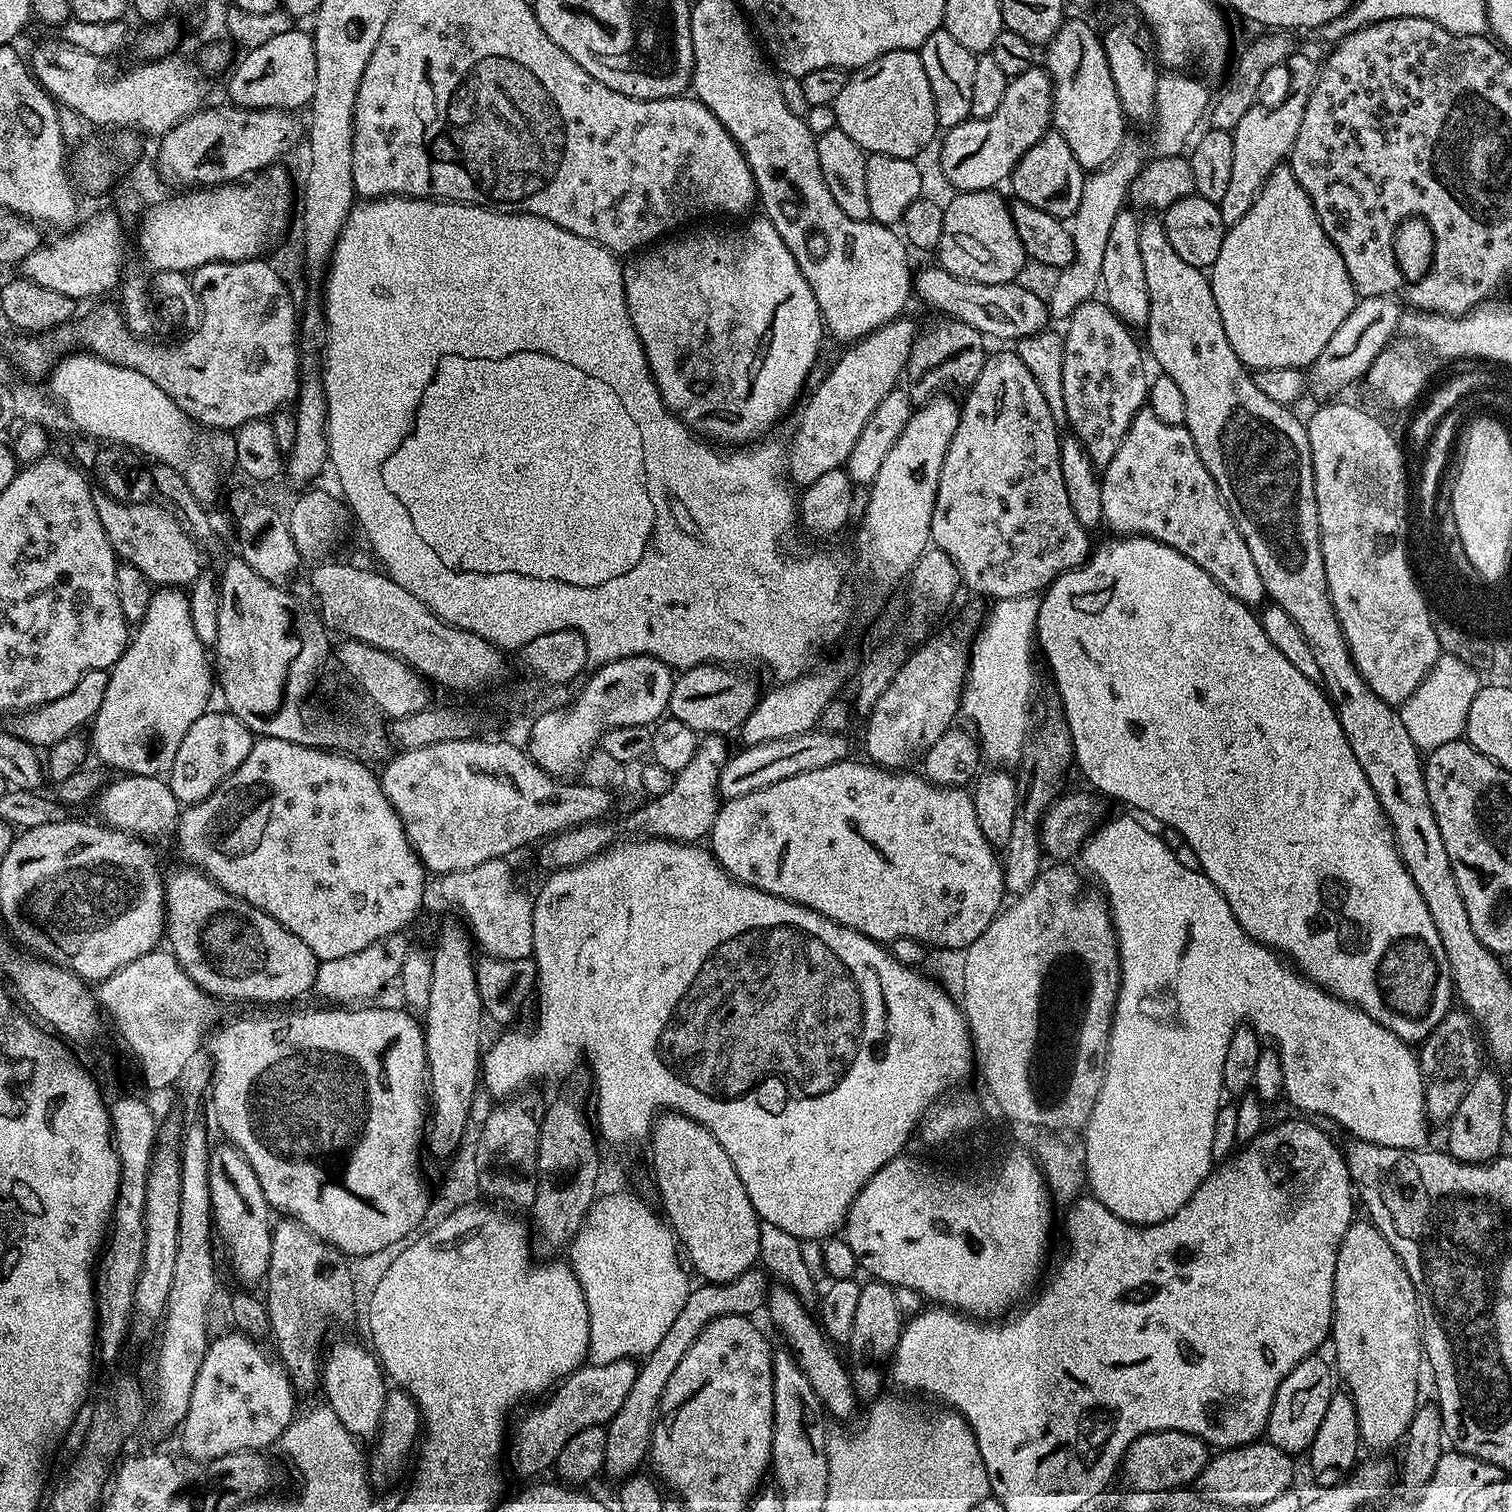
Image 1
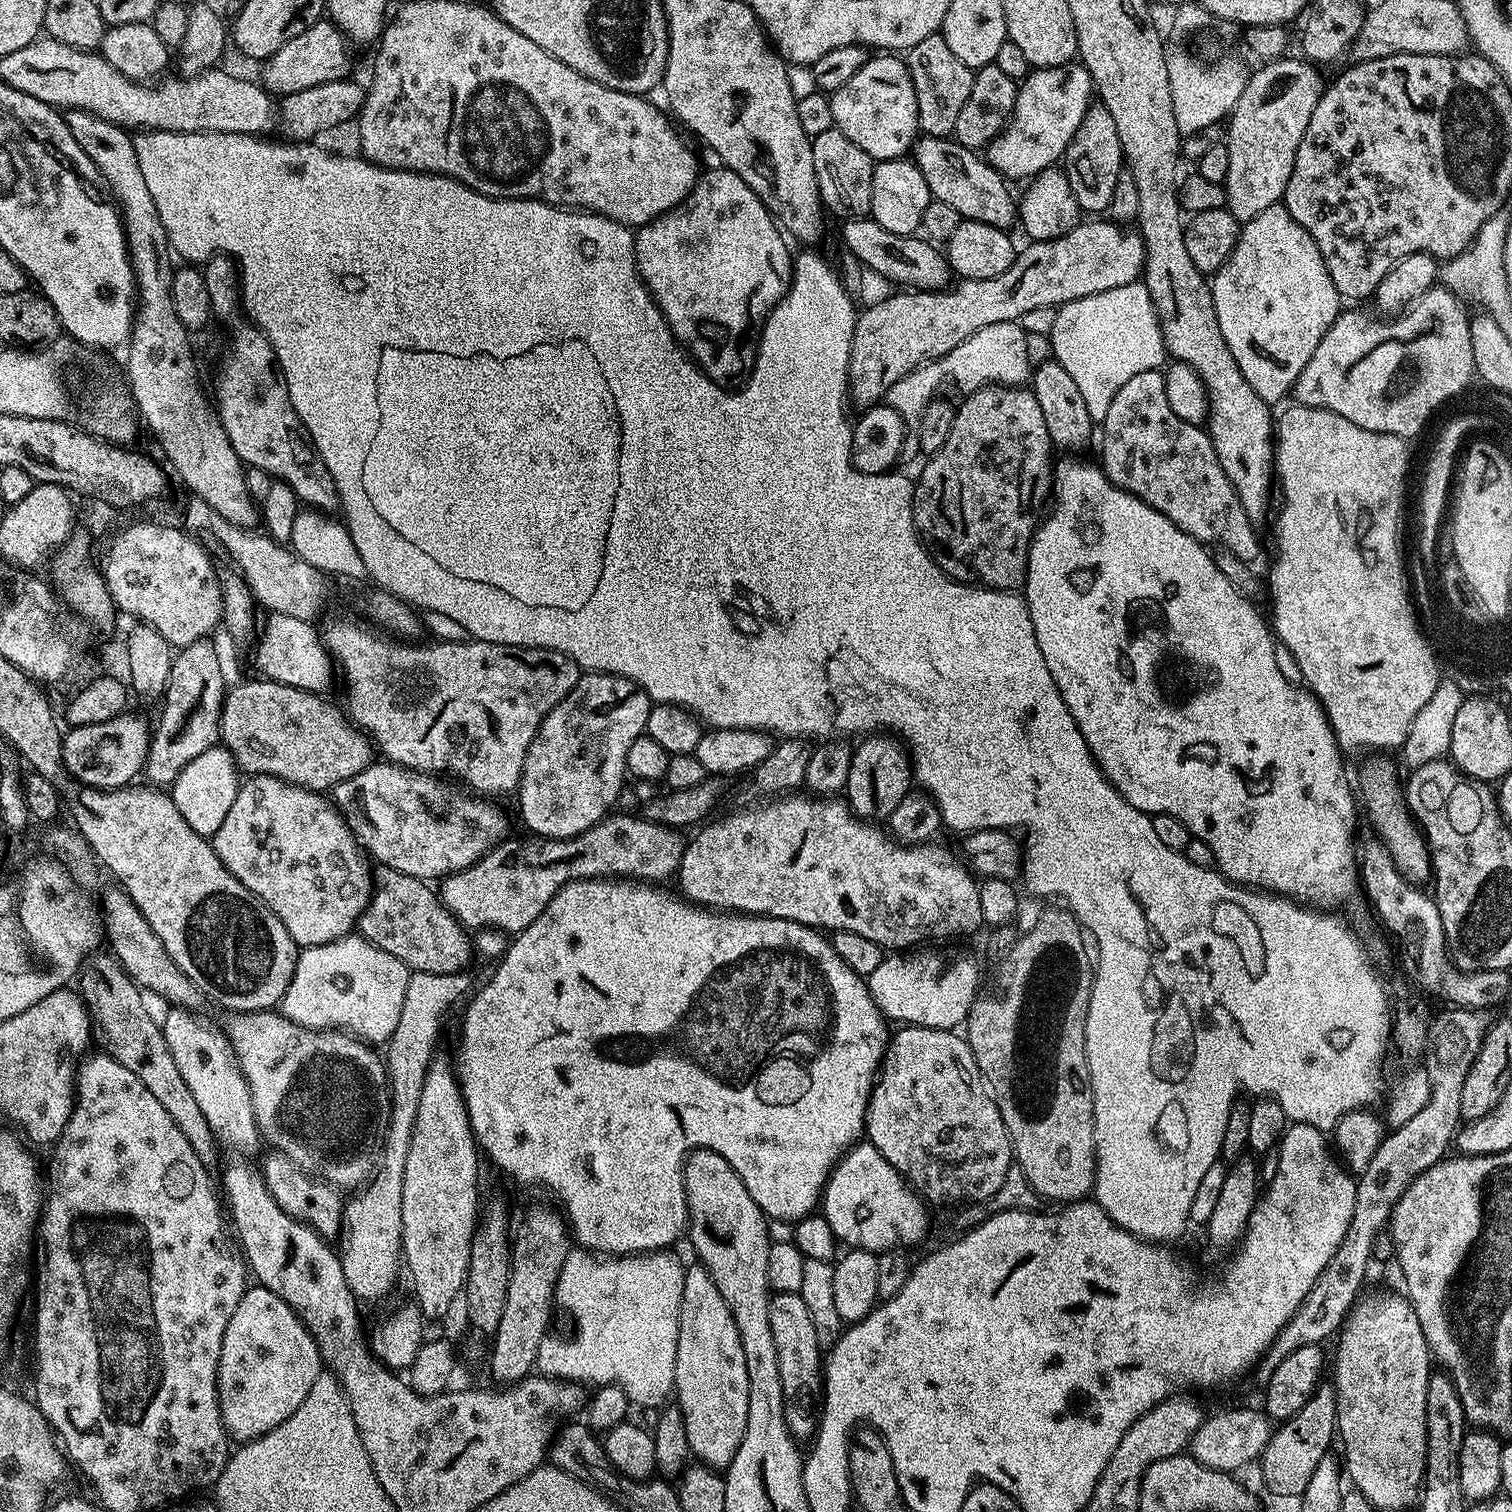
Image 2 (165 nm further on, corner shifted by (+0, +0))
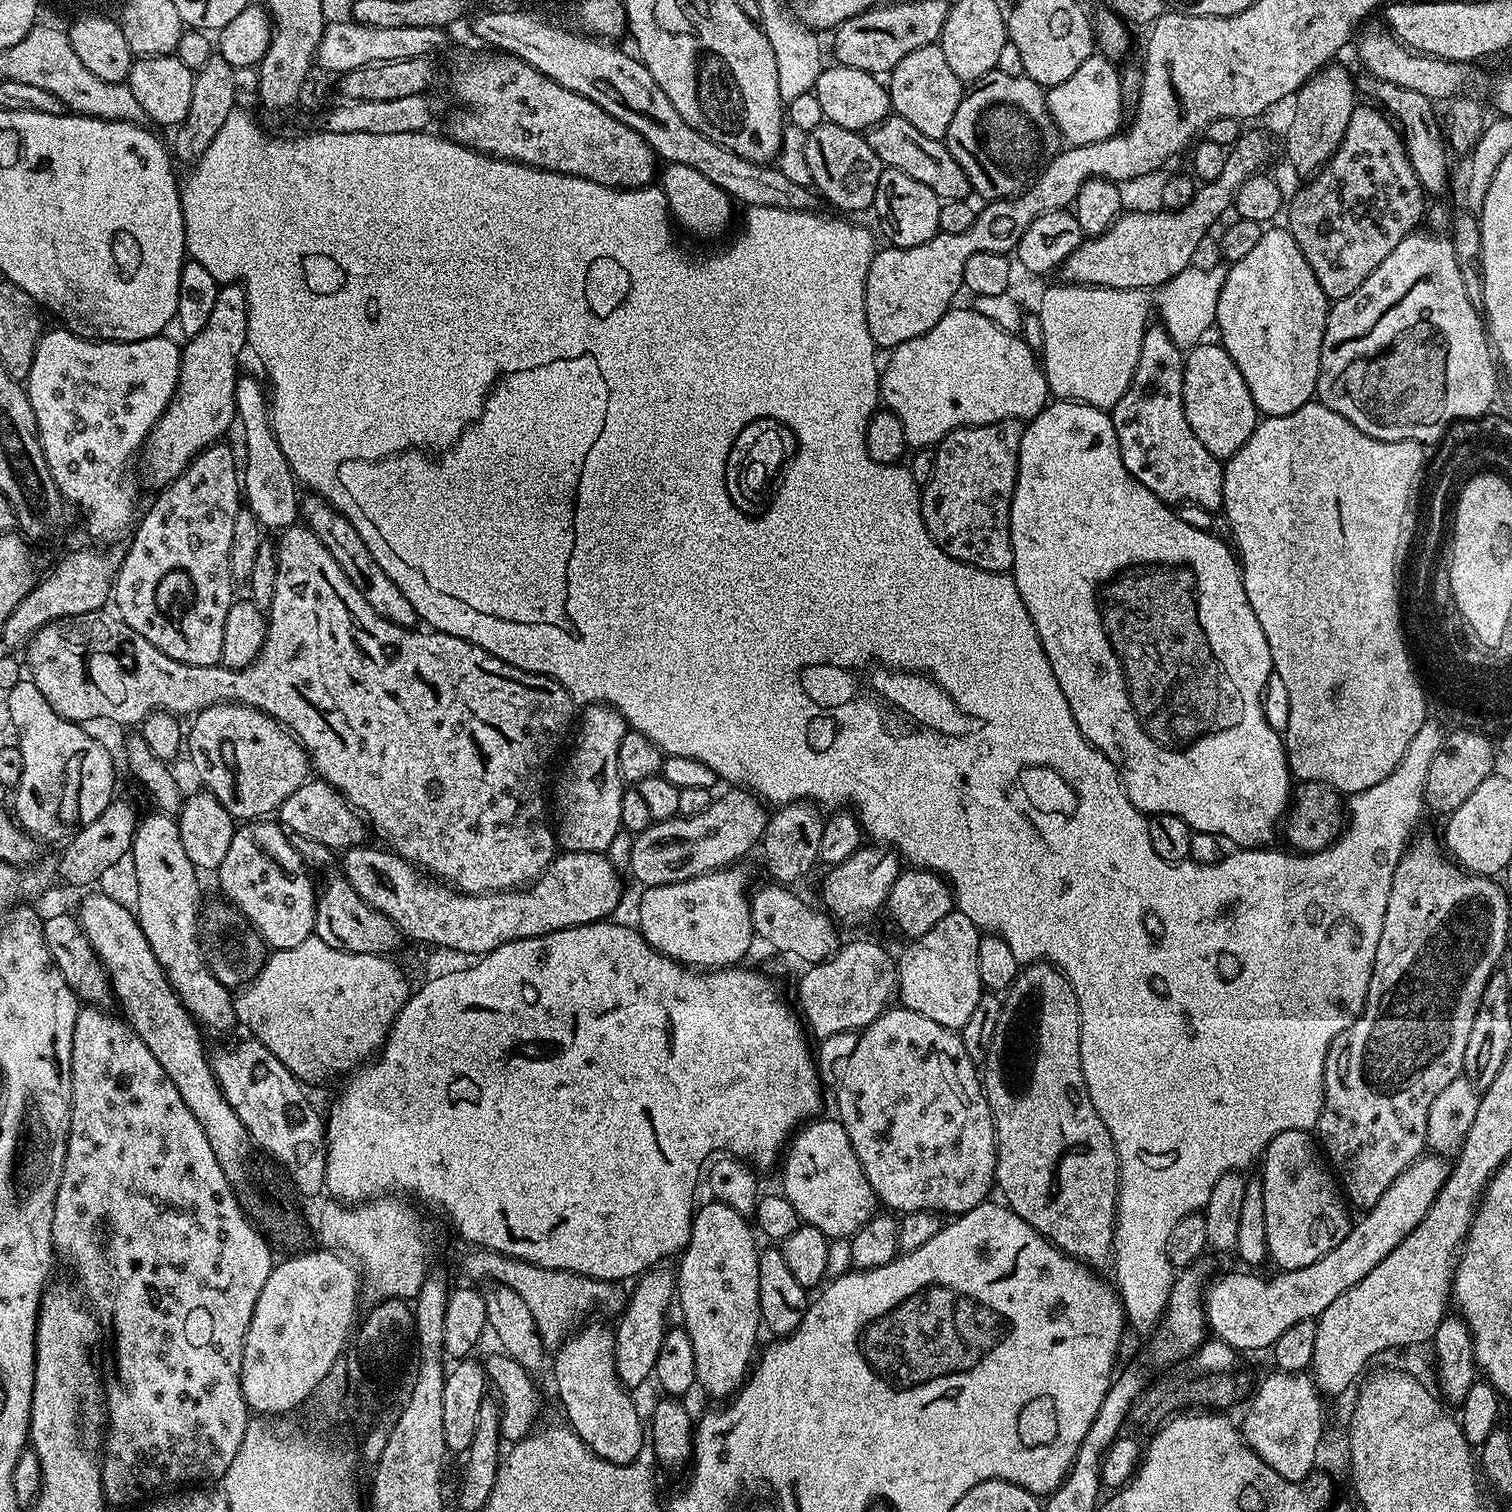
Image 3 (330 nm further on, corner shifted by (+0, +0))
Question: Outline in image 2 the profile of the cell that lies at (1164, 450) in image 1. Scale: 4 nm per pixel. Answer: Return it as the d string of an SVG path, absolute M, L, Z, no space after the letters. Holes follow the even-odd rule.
M1163 371L1147 372L1130 378L1118 394L1114 394L1114 402L1110 402L1110 410L1106 410L1106 418L1102 422L1104 428L1104 445L1100 448L1099 463L1104 472L1122 490L1134 494L1146 506L1166 514L1178 530L1190 534L1199 544L1226 547L1238 558L1254 562L1260 556L1260 540L1256 537L1257 525L1242 510L1242 502L1230 482L1226 478L1226 470L1222 470L1222 462L1218 462L1218 454L1212 445L1212 439L1201 425L1182 422L1174 410L1170 410L1170 401L1166 398L1166 382Z

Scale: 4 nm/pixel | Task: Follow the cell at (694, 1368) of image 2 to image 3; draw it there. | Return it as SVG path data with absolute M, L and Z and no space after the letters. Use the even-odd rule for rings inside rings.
M709 1203L702 1205L697 1212L695 1209L691 1217L688 1244L679 1257L680 1270L675 1273L675 1299L678 1306L680 1302L680 1316L684 1319L681 1320L682 1326L690 1334L690 1342L694 1346L697 1385L701 1389L704 1387L712 1396L728 1398L739 1389L749 1375L750 1365L757 1351L756 1335L762 1332L758 1294L758 1258L761 1249L756 1248L757 1233L745 1216L728 1205Z

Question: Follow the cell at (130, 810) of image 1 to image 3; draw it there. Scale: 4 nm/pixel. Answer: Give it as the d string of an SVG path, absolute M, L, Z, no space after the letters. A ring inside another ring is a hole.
M231 903L216 904L202 920L202 947L212 973L230 990L240 990L262 971L270 949L259 932L248 923L248 917Z

